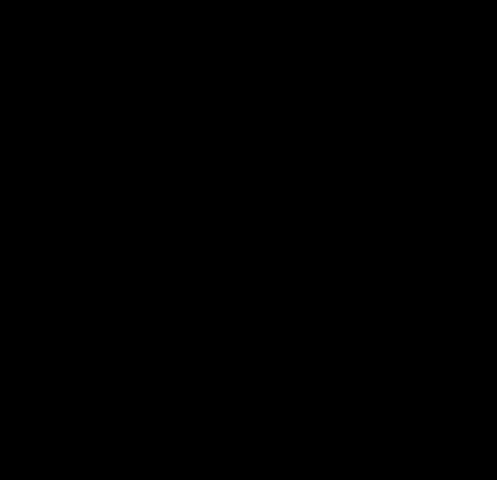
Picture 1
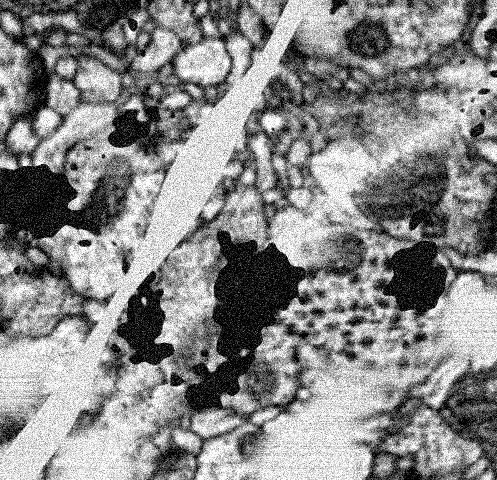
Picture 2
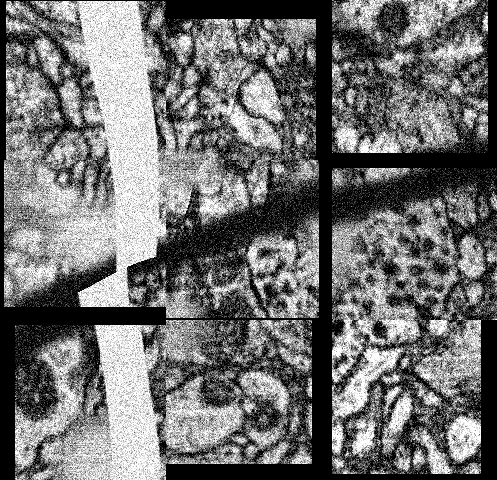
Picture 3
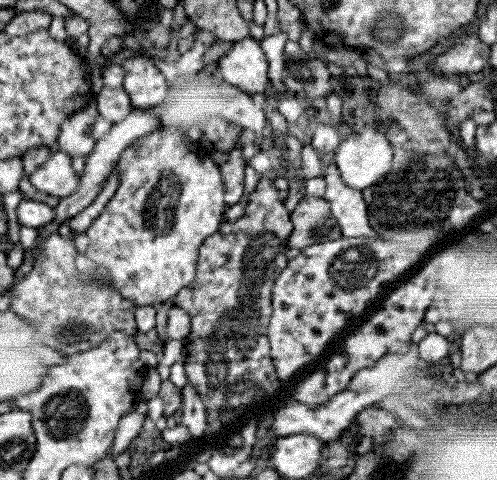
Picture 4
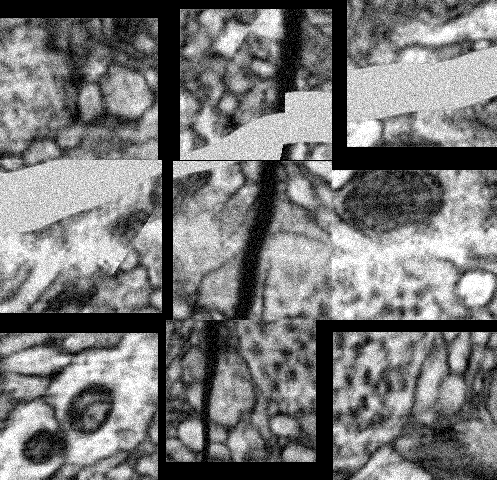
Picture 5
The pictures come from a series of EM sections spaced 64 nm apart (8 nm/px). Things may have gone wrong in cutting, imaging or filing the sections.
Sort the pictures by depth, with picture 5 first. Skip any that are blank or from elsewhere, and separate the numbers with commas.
5, 2, 4, 3

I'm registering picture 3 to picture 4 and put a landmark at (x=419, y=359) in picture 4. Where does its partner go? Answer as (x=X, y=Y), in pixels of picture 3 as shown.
(x=423, y=333)

